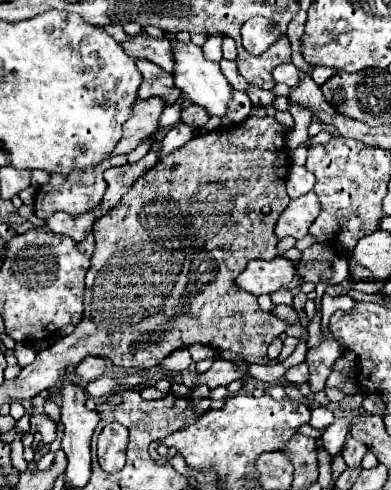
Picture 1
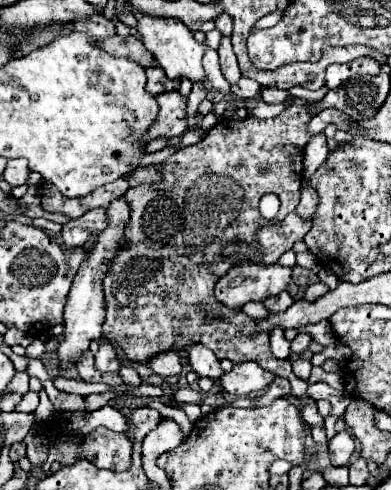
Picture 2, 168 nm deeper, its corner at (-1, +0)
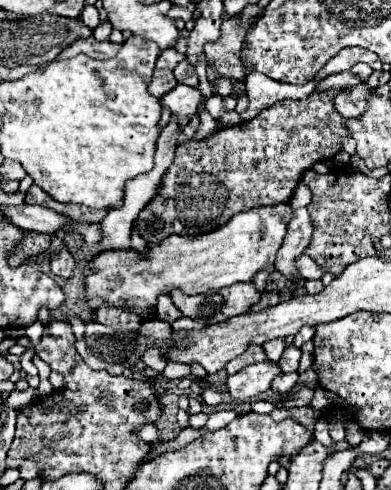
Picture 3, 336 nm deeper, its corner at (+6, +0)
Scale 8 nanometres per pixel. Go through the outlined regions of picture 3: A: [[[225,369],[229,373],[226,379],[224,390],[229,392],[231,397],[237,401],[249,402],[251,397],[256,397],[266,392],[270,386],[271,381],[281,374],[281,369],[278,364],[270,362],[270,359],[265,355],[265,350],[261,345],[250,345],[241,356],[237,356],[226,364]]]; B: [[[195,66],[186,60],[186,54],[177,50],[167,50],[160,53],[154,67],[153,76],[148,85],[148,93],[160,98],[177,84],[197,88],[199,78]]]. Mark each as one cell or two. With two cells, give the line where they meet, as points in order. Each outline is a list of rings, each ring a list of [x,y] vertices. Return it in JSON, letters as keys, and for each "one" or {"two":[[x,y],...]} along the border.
{"A":{"two":[[269,362],[255,361],[242,366],[229,375]]},"B":{"two":[[185,60],[181,60],[172,71],[174,79],[178,83]]}}

